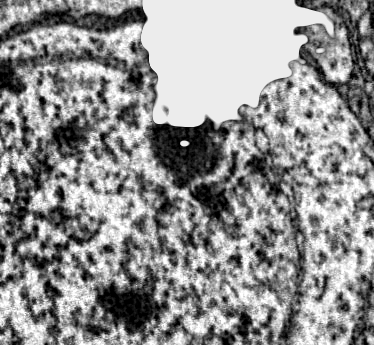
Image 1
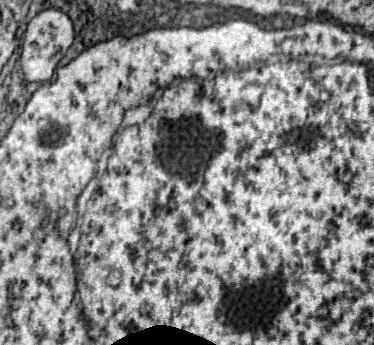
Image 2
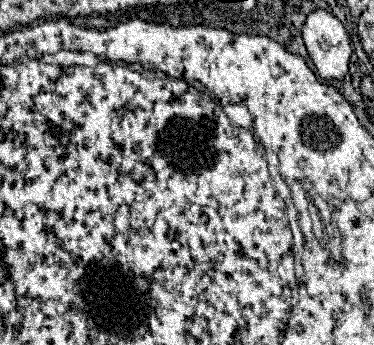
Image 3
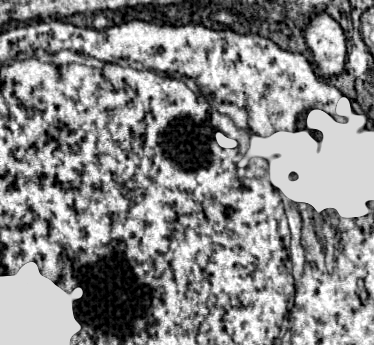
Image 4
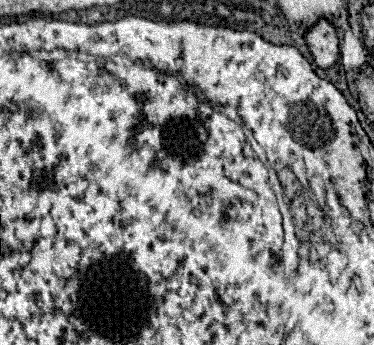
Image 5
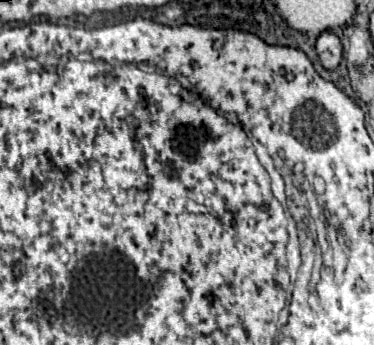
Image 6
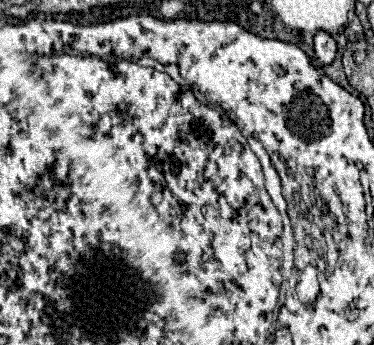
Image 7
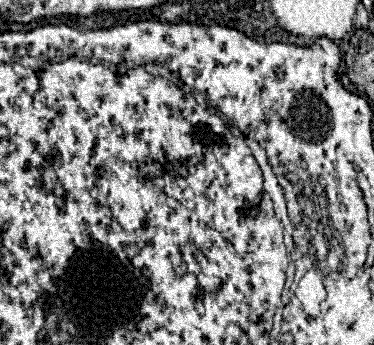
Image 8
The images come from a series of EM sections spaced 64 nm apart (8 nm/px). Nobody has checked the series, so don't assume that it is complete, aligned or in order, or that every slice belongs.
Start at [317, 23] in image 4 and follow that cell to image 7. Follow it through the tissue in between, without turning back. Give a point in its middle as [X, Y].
[325, 48]

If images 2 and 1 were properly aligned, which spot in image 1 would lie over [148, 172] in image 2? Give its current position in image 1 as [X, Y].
[225, 172]

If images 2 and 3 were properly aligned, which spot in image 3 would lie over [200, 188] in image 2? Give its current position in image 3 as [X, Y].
[173, 188]

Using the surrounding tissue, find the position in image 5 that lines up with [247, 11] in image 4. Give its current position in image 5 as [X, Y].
[242, 7]

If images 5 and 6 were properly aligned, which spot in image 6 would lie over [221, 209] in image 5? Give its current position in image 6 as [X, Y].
[227, 212]

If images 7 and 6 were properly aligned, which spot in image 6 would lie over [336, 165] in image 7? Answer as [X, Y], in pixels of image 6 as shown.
[340, 170]

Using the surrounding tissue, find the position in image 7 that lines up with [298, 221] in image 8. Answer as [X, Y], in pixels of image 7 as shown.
[294, 216]

